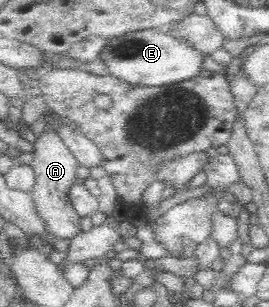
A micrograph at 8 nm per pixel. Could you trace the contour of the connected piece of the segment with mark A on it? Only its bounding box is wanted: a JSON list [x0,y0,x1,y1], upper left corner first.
[29,109,81,238]

